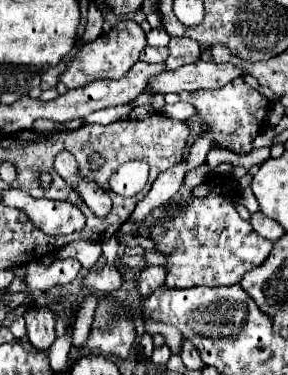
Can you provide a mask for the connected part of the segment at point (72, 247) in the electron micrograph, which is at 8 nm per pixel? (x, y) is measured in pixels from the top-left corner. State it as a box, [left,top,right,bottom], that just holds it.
[57,241,102,269]

